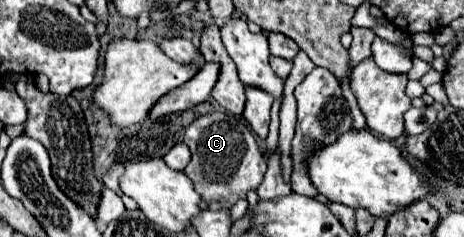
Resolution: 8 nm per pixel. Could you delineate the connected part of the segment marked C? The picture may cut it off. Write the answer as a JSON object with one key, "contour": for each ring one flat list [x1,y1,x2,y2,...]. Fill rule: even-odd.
{"contour":[[207,113,195,119,185,131,185,143,193,155,191,163,185,167,185,175,195,183,205,209,229,209,263,181,267,159,263,157,251,127,241,121,241,117,229,113]]}

